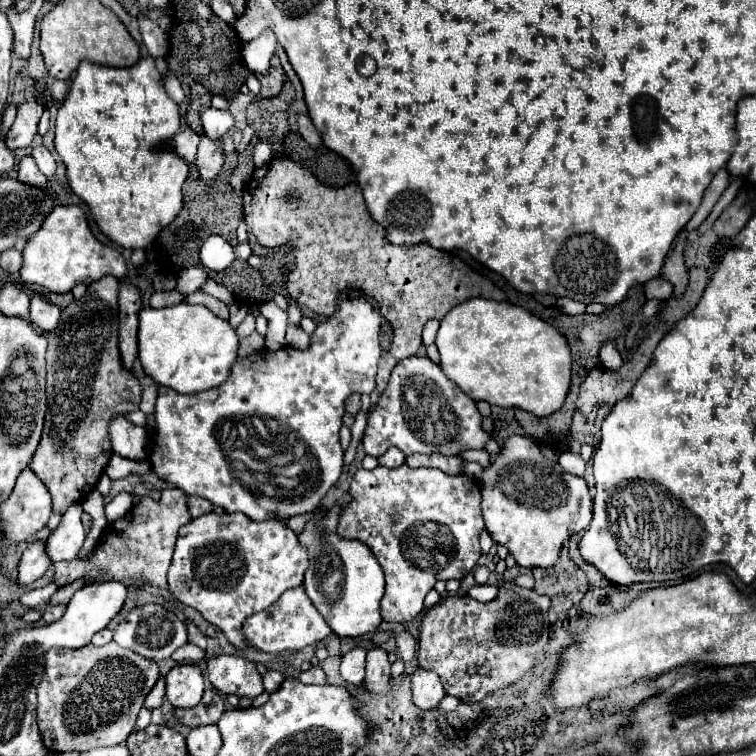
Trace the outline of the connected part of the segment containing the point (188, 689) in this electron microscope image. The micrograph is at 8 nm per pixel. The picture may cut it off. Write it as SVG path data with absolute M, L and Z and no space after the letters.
M178 664L166 674L166 698L174 708L192 708L204 694L204 676L198 666Z

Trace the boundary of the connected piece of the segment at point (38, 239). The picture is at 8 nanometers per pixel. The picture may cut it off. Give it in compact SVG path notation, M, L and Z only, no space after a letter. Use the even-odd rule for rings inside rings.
M54 206L40 230L26 240L22 250L22 282L38 284L56 294L66 294L76 284L92 284L108 274L116 278L126 276L126 262L118 250L94 238L80 206Z

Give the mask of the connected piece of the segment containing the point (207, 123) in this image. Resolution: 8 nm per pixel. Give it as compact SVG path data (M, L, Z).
M216 108L204 110L200 120L202 120L202 134L212 140L218 140L224 132L228 132L234 126L232 114L224 110L216 110Z

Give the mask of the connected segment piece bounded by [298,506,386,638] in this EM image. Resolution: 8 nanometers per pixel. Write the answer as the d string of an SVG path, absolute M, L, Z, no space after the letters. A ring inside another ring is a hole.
M318 508L316 516L306 524L304 532L298 536L300 542L304 542L304 546L308 546L308 554L310 554L310 568L306 570L306 578L304 578L304 588L308 598L312 600L312 604L316 606L316 610L324 616L326 624L332 628L332 632L340 638L358 638L362 634L374 632L378 630L378 626L382 624L382 614L380 614L380 600L384 596L384 572L382 566L376 562L372 550L368 550L368 546L364 546L362 542L344 542L342 538L332 536L322 536L316 528L316 522L320 522L326 516L326 508Z

